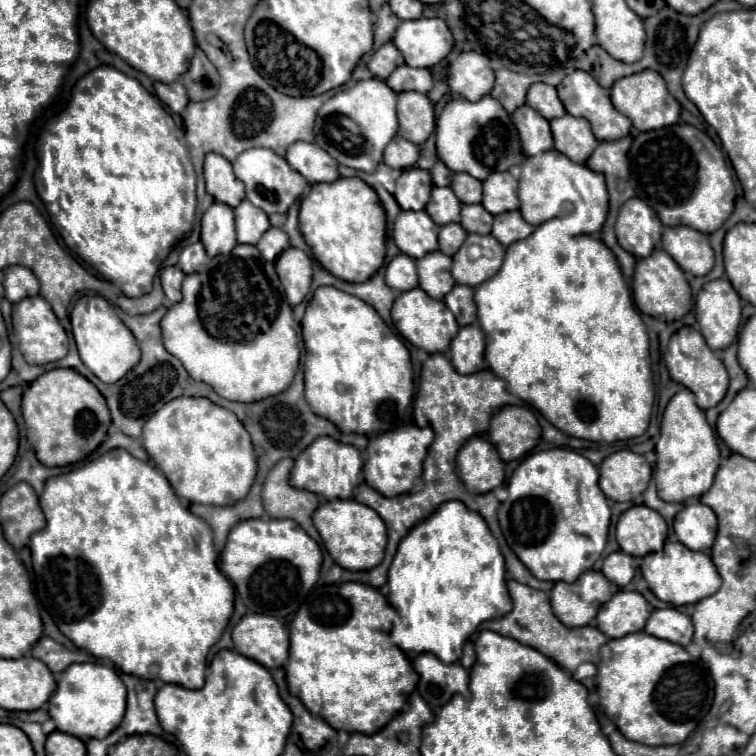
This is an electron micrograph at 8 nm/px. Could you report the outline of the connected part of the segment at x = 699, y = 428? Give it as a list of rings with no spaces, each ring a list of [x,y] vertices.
[[[682,390],[668,402],[662,426],[660,426],[660,440],[656,444],[656,486],[658,496],[664,502],[684,502],[690,496],[702,496],[712,488],[720,450],[716,442],[716,434],[706,422],[704,412],[696,406],[696,398],[690,390]]]

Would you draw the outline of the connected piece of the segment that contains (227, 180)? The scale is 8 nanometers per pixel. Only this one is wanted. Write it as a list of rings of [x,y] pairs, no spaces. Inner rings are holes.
[[[208,154],[204,162],[206,192],[216,202],[236,208],[244,200],[244,184],[234,176],[232,164],[220,154]]]

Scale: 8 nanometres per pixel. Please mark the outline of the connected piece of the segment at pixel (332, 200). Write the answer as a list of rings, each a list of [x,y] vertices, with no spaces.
[[[338,178],[336,182],[330,182],[330,184],[314,184],[312,190],[310,190],[310,194],[300,202],[300,232],[302,232],[302,236],[304,236],[304,240],[306,240],[306,244],[312,248],[314,258],[316,258],[330,274],[338,276],[340,280],[346,280],[346,282],[366,282],[370,276],[374,276],[374,272],[376,272],[376,270],[382,266],[382,262],[384,262],[384,254],[386,254],[386,212],[384,212],[382,204],[380,204],[376,192],[374,192],[364,180],[360,180],[360,178]]]

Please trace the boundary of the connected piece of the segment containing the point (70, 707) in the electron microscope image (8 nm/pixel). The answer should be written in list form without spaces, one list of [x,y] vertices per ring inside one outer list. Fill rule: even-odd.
[[[72,664],[58,674],[58,690],[48,702],[48,712],[60,732],[88,738],[106,738],[120,722],[126,710],[126,686],[114,668],[106,664]]]

